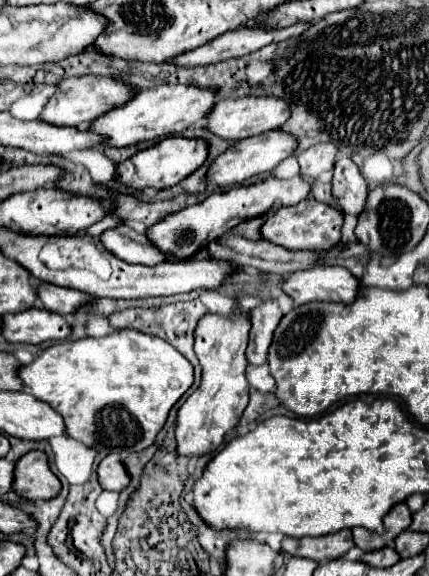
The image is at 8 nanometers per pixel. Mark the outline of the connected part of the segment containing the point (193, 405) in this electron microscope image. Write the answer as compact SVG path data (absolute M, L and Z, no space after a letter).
M233 308L229 316L205 314L195 330L195 354L203 366L201 386L185 400L177 414L175 440L177 456L205 456L223 444L223 436L229 428L235 428L247 402L249 384L245 380L245 348L247 348L249 320L241 308Z

